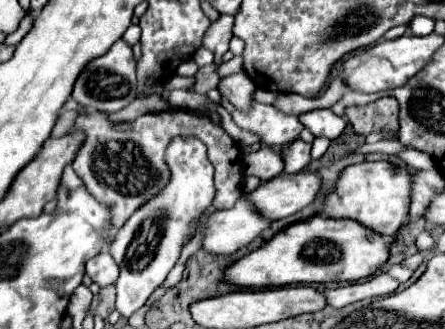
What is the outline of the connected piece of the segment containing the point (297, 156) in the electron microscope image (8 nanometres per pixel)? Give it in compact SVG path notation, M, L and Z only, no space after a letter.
M301 139L294 141L283 155L284 173L293 174L306 168L311 157L311 144Z

